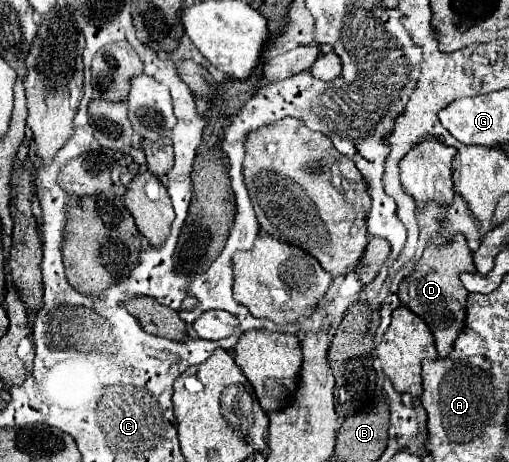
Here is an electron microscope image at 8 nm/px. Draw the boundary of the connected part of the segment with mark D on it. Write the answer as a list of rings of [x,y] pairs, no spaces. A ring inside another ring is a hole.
[[[457,233],[447,245],[433,245],[429,243],[423,251],[423,257],[417,261],[415,269],[401,281],[399,285],[399,299],[405,307],[417,313],[435,335],[435,345],[439,357],[447,357],[453,341],[461,333],[465,325],[465,305],[467,305],[467,289],[461,285],[461,273],[475,273],[473,255],[467,247],[467,241],[461,233]]]

